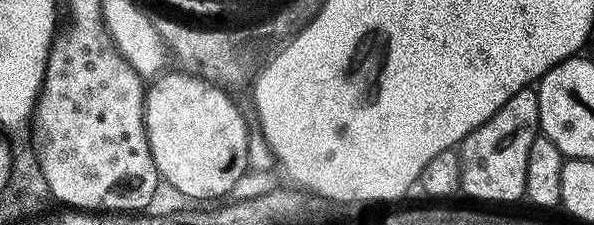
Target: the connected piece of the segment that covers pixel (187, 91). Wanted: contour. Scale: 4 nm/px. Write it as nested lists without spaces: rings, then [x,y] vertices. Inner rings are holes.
[[[160,73],[152,81],[156,82],[146,87],[147,99],[143,119],[147,125],[149,148],[153,152],[160,179],[173,184],[177,191],[184,193],[191,200],[191,116],[195,116],[193,164],[199,164],[199,158],[203,158],[205,166],[207,158],[223,158],[223,162],[227,162],[227,166],[223,166],[223,171],[227,171],[227,174],[232,173],[235,166],[231,166],[231,158],[243,158],[243,146],[251,150],[253,142],[247,135],[247,122],[243,119],[238,104],[230,98],[230,93],[195,73],[167,73]],[[197,134],[207,134],[203,136],[207,140],[199,140],[207,142],[207,146],[197,148]]]

